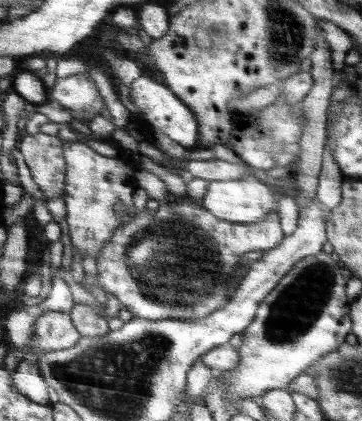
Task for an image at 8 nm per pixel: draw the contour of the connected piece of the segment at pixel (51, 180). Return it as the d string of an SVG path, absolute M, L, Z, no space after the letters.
M37 133L20 138L17 143L33 181L47 199L65 197L66 159L63 159L62 140L53 135Z

